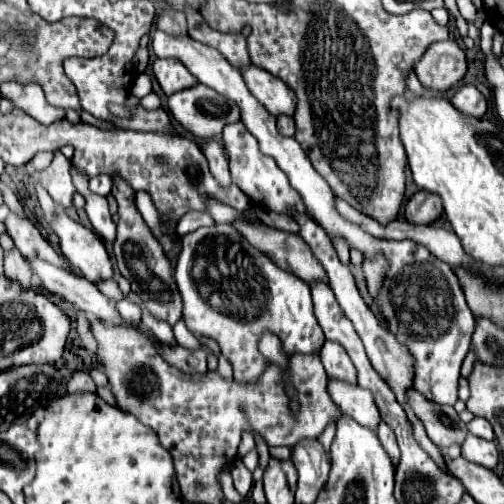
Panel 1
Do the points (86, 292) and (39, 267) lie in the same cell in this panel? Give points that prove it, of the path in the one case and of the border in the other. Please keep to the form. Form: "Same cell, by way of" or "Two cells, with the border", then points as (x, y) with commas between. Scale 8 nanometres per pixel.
Same cell, by way of (63, 279)

